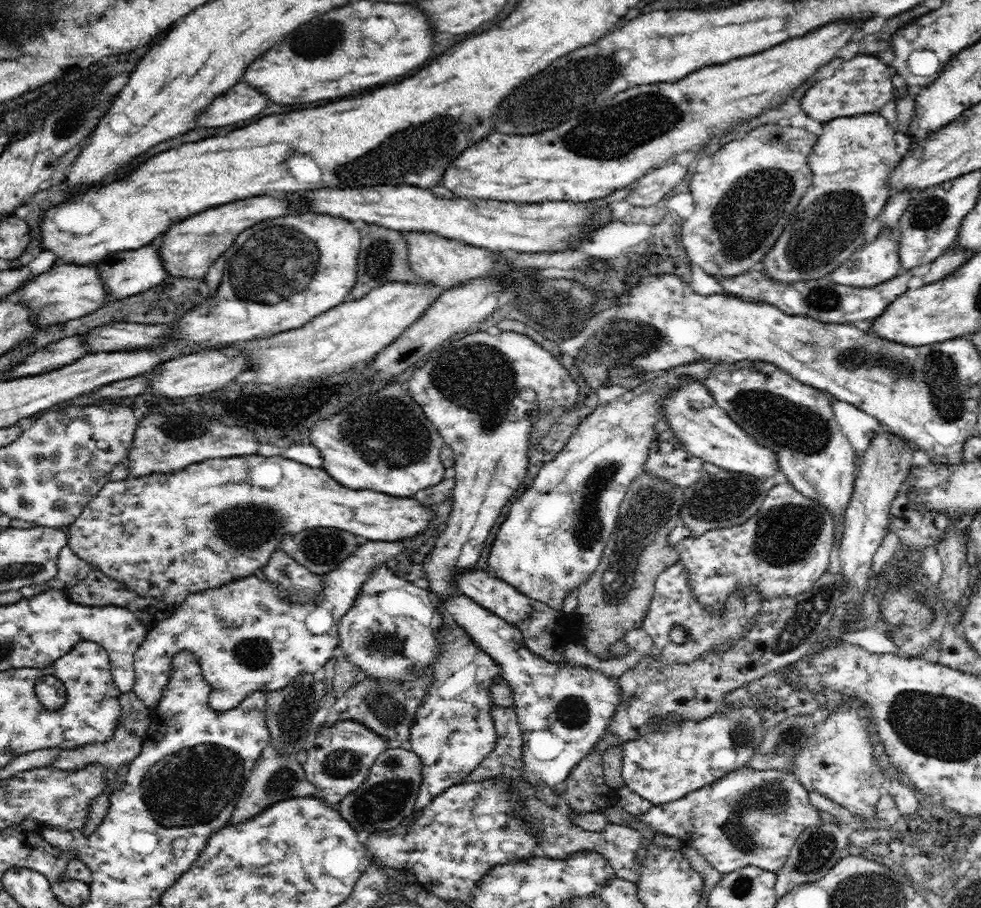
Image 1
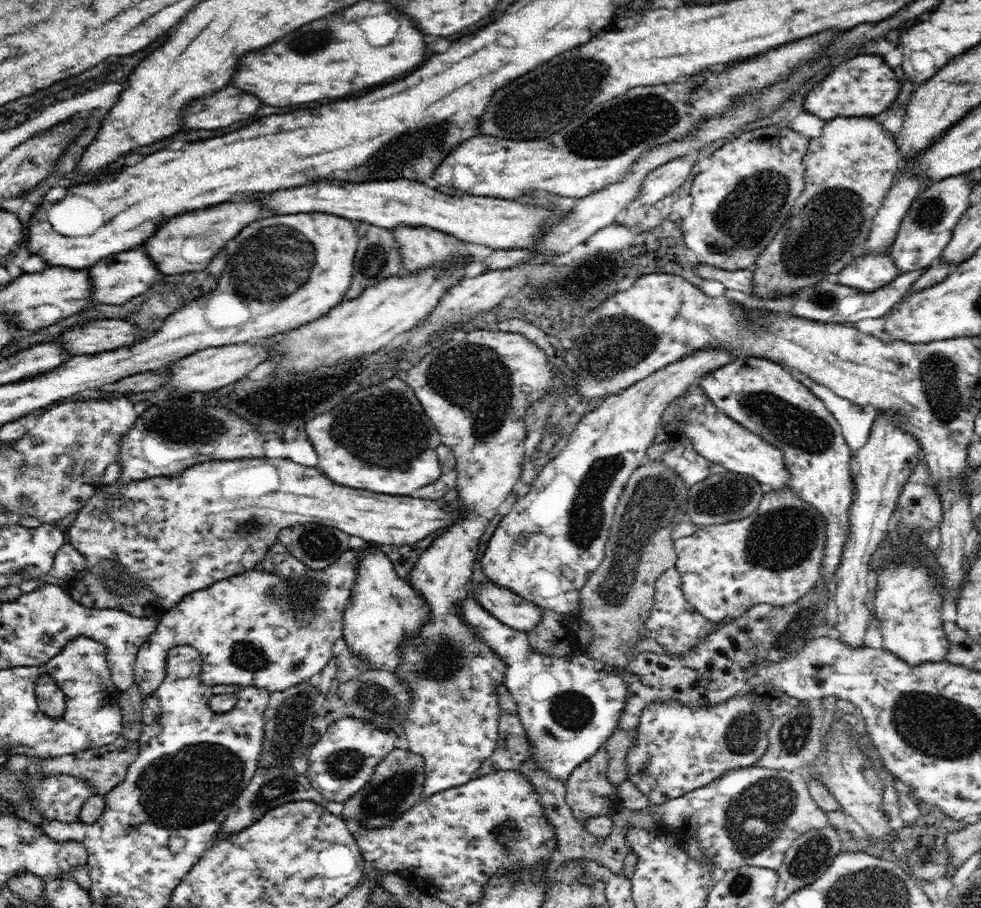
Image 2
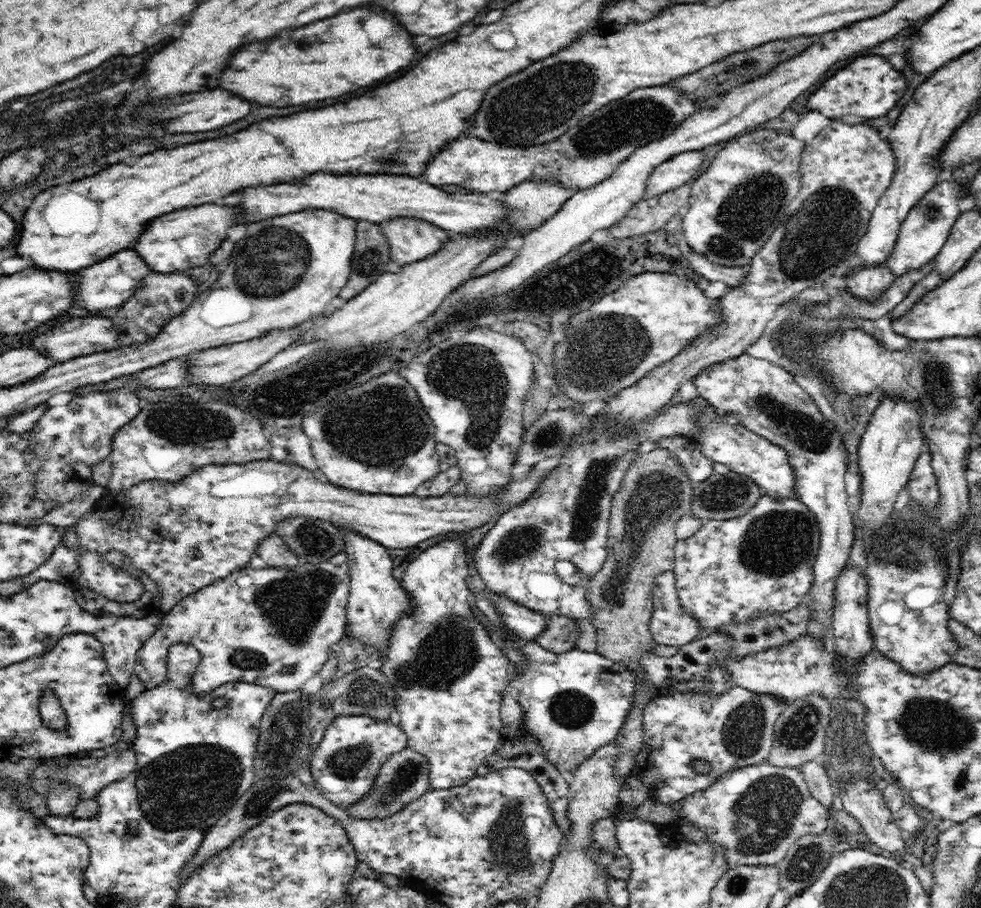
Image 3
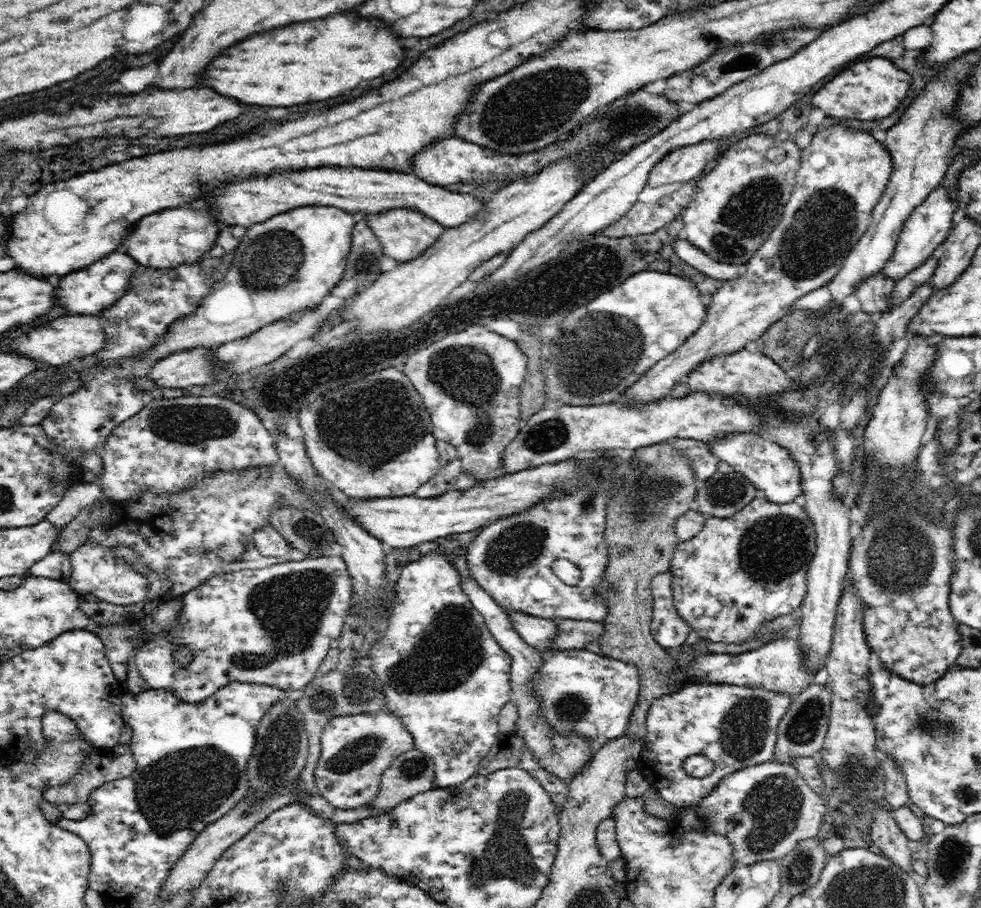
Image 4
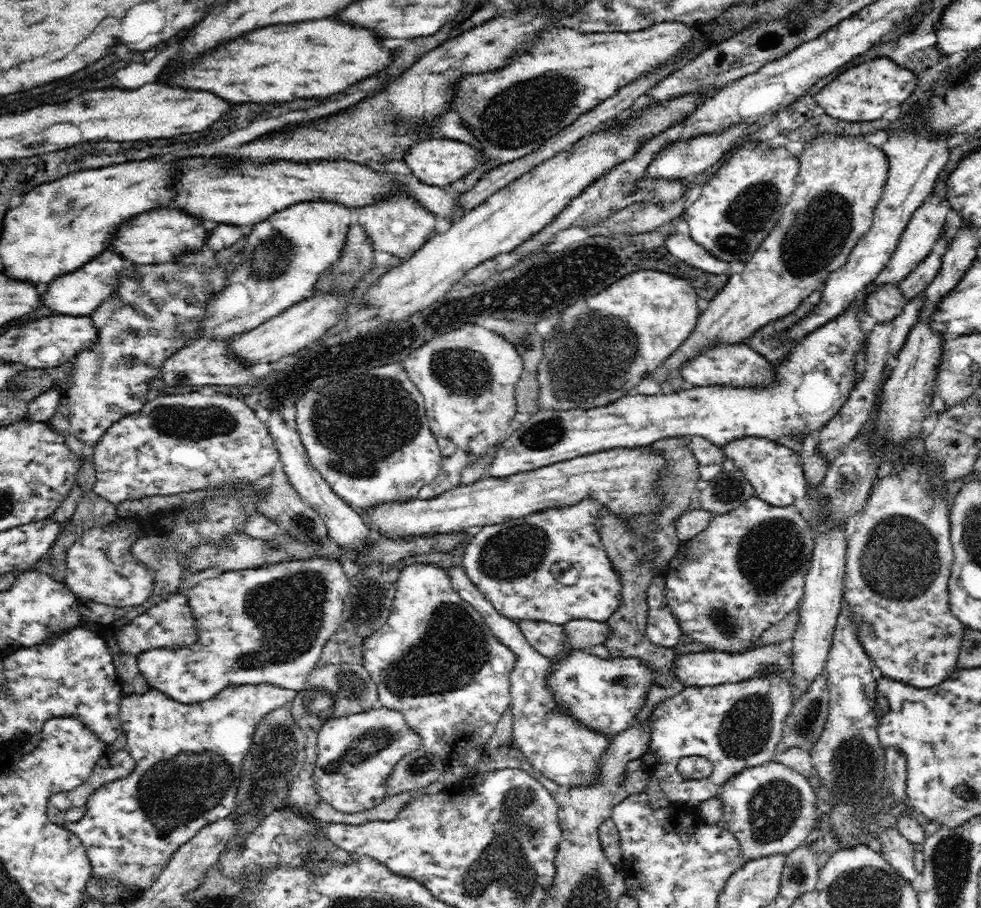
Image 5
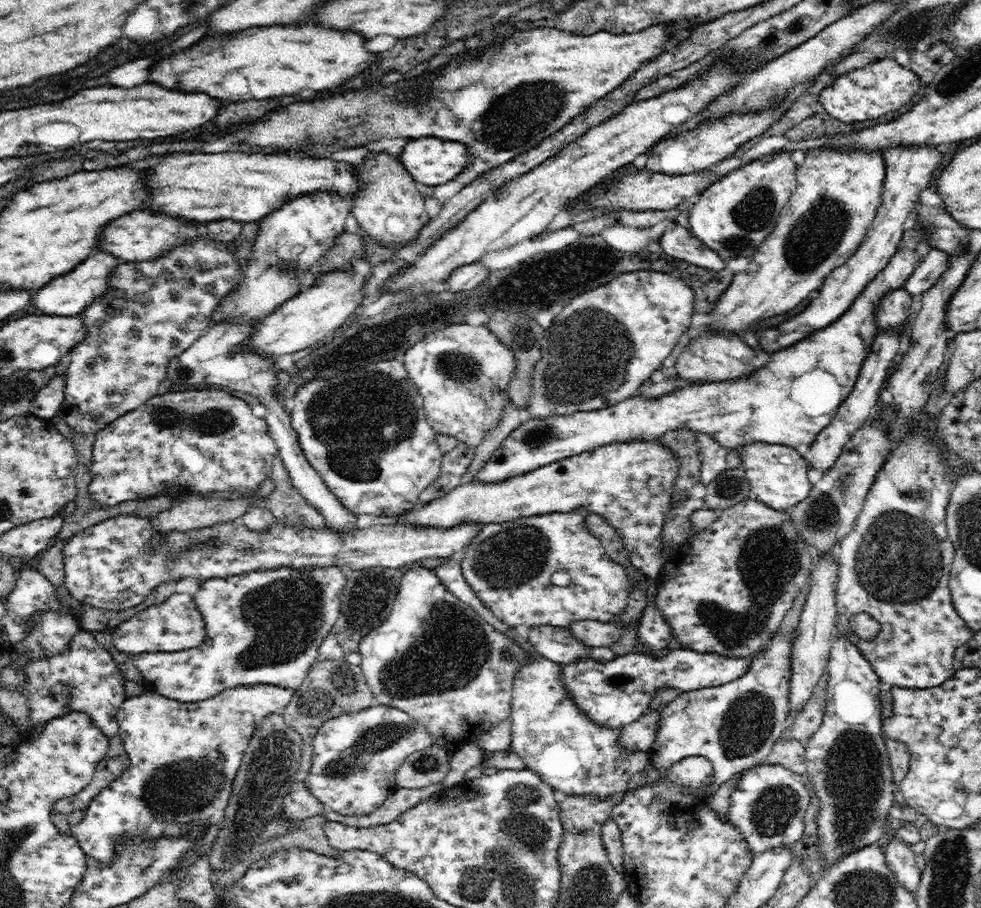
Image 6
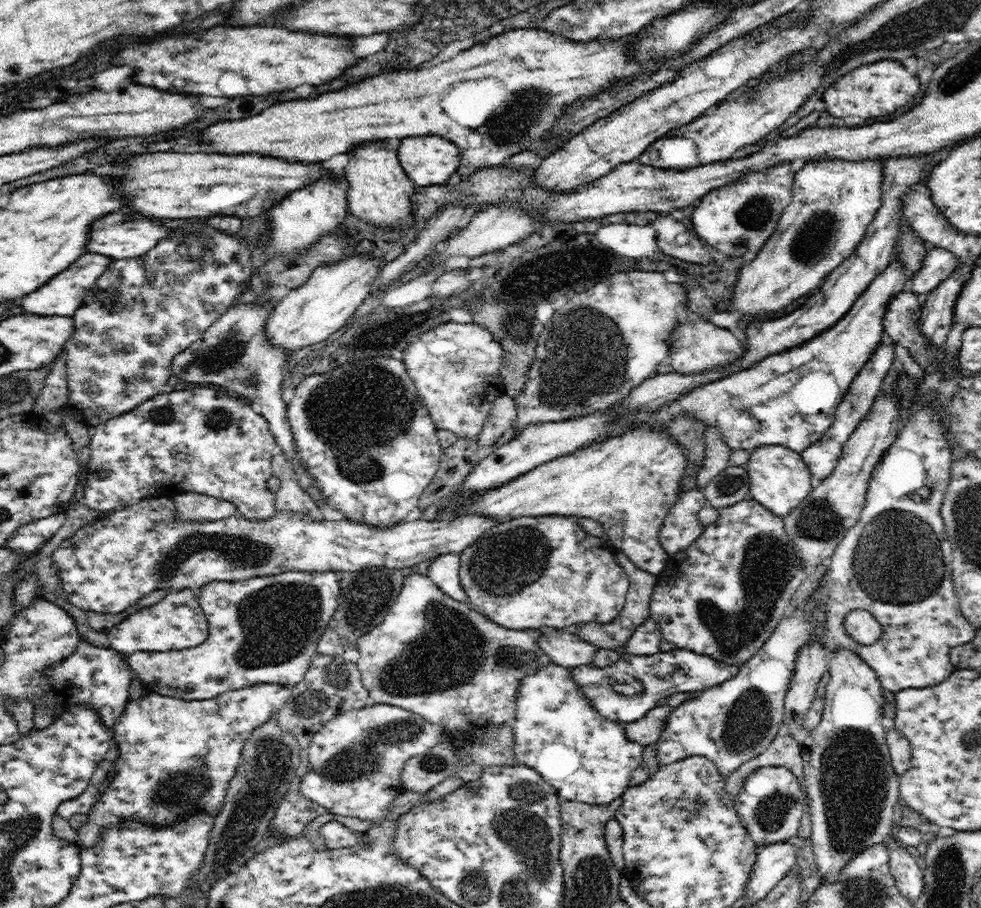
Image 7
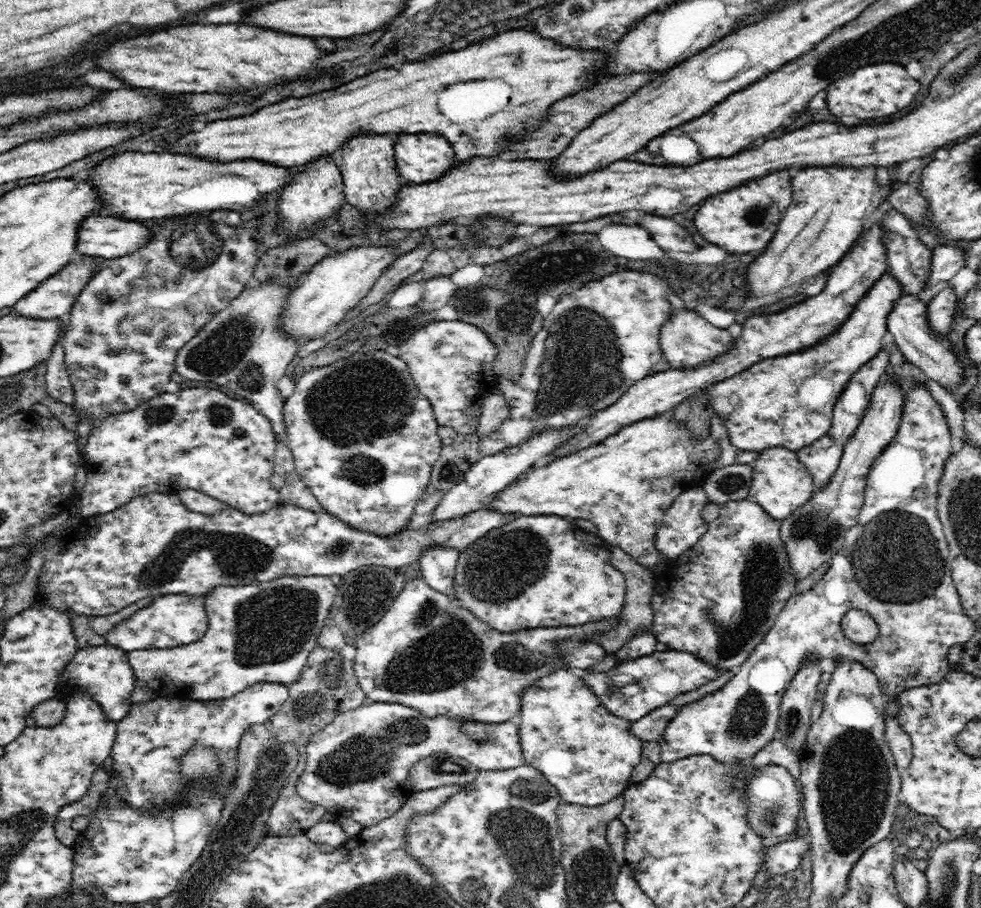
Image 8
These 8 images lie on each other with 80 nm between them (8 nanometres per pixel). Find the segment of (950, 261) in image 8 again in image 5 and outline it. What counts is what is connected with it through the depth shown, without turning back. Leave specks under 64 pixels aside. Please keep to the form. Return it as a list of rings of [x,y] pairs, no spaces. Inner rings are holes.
[[[932,251],[900,284],[897,284],[904,302],[910,302],[936,278],[941,264],[942,257]]]

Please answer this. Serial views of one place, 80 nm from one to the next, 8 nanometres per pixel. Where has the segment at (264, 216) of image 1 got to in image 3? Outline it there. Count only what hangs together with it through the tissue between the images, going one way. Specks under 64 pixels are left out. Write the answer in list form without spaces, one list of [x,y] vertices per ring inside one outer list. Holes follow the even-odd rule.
[[[204,204],[198,208],[186,208],[186,210],[178,210],[154,220],[150,228],[146,228],[146,232],[138,238],[134,248],[146,260],[146,264],[152,271],[186,271],[196,266],[204,266],[210,254],[226,238],[226,230],[236,224],[242,224],[242,216],[240,216],[240,210],[232,206]]]

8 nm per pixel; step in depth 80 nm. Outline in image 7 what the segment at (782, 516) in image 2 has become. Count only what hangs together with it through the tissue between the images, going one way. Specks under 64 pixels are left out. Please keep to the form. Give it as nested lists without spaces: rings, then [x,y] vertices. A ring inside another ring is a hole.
[[[751,497],[737,504],[719,508],[717,511],[719,512],[718,520],[712,522],[712,524],[707,524],[704,532],[688,548],[671,556],[664,571],[657,575],[657,585],[650,598],[650,614],[652,619],[658,621],[658,625],[662,629],[662,640],[666,639],[668,642],[672,642],[678,649],[688,649],[701,655],[714,657],[720,663],[740,666],[751,656],[754,656],[754,653],[758,652],[762,648],[762,644],[770,638],[770,634],[774,632],[774,628],[776,628],[782,616],[789,610],[792,595],[798,590],[803,580],[806,580],[807,574],[803,570],[803,565],[798,553],[796,553],[794,543],[786,534],[783,517],[772,514],[764,505],[760,505]]]

